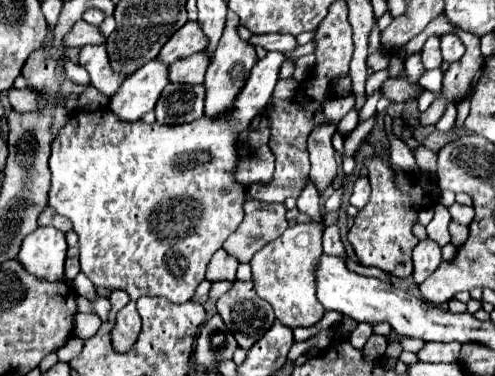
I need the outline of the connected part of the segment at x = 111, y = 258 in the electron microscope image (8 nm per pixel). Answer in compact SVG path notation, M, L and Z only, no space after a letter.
M268 52L258 60L230 114L222 118L202 116L190 124L168 126L158 122L146 124L142 120L120 122L108 108L72 112L70 120L52 142L52 188L48 206L74 224L82 272L96 288L124 290L132 300L140 296L164 296L170 302L192 300L196 286L204 280L206 264L212 254L222 248L224 240L244 218L242 204L246 190L236 184L230 174L236 166L236 136L272 98L284 60L286 56L282 52Z

